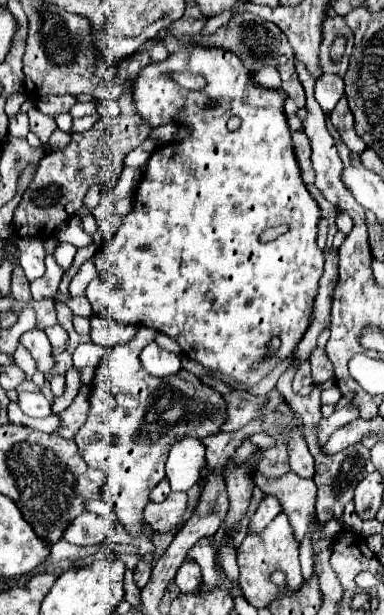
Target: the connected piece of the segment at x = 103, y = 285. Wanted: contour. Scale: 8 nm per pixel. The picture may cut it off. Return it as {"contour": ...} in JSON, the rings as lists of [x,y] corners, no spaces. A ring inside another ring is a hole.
{"contour":[[[181,47],[175,55],[169,55],[163,63],[151,63],[147,65],[135,83],[135,93],[133,93],[133,103],[137,113],[151,125],[165,125],[165,123],[175,123],[181,121],[183,125],[191,127],[191,137],[185,141],[173,141],[169,145],[157,147],[151,157],[149,157],[149,165],[145,169],[145,173],[141,175],[141,181],[133,193],[133,211],[123,219],[123,225],[119,227],[119,231],[107,239],[101,245],[101,251],[95,253],[95,267],[99,271],[99,277],[95,277],[87,289],[85,289],[85,297],[89,299],[89,305],[93,309],[93,315],[103,317],[103,319],[113,319],[119,323],[127,323],[127,325],[147,325],[153,327],[165,335],[169,335],[171,339],[175,339],[181,349],[183,355],[201,363],[203,367],[211,369],[211,371],[219,371],[225,373],[245,385],[255,385],[259,383],[279,361],[283,361],[285,357],[289,357],[291,349],[295,347],[295,343],[303,337],[305,329],[307,329],[307,319],[309,313],[313,309],[313,301],[317,297],[317,287],[319,287],[319,279],[323,275],[323,251],[317,247],[317,223],[319,223],[319,207],[313,201],[313,197],[309,195],[309,191],[305,189],[305,183],[299,175],[299,167],[293,155],[293,145],[291,145],[291,131],[285,119],[285,111],[283,111],[283,101],[285,101],[285,93],[283,91],[273,91],[273,89],[257,89],[251,81],[251,73],[247,73],[247,69],[241,65],[241,61],[225,51],[225,49],[215,49],[215,47]],[[175,71],[191,71],[191,73],[201,73],[207,79],[207,87],[203,91],[189,91],[179,87],[173,79],[171,73]],[[209,101],[217,101],[215,107],[207,107]],[[231,115],[241,117],[241,127],[237,131],[229,131],[227,129],[227,119]],[[277,225],[287,225],[287,231],[277,237],[275,241],[269,243],[261,243],[259,235],[265,229],[277,227]],[[273,337],[281,339],[281,347],[277,349],[275,355],[269,355],[269,341]]]}

